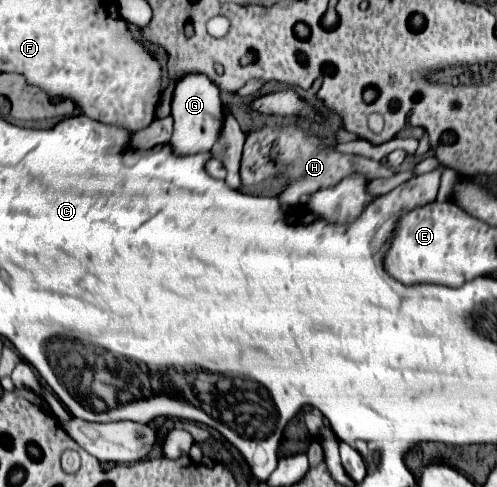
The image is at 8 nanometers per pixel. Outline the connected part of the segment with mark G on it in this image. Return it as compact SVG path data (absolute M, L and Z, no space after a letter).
M194 72L184 74L182 78L176 80L170 108L174 118L174 134L170 144L174 146L174 150L178 154L194 154L194 152L212 150L224 122L218 86L212 80L208 80L206 74L194 74Z

